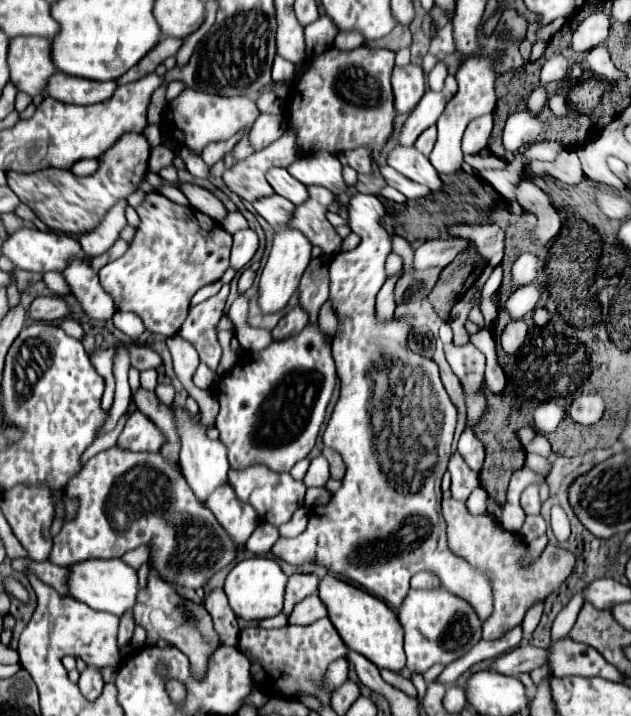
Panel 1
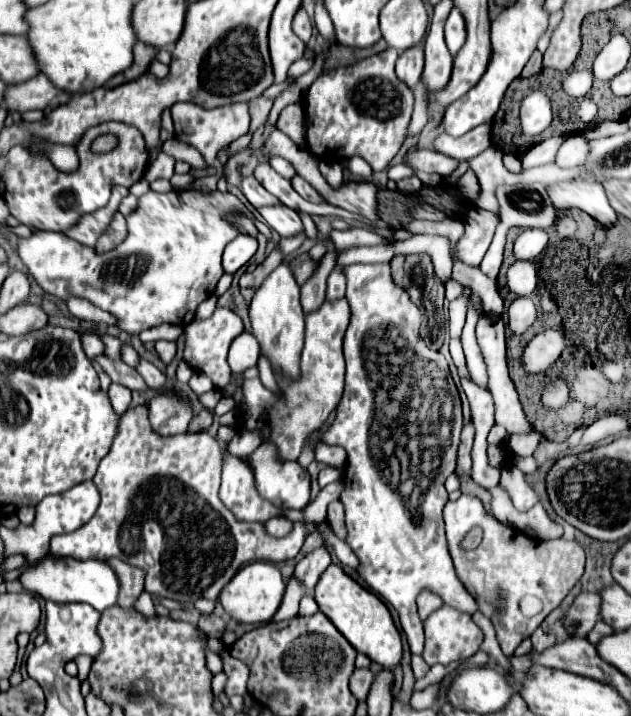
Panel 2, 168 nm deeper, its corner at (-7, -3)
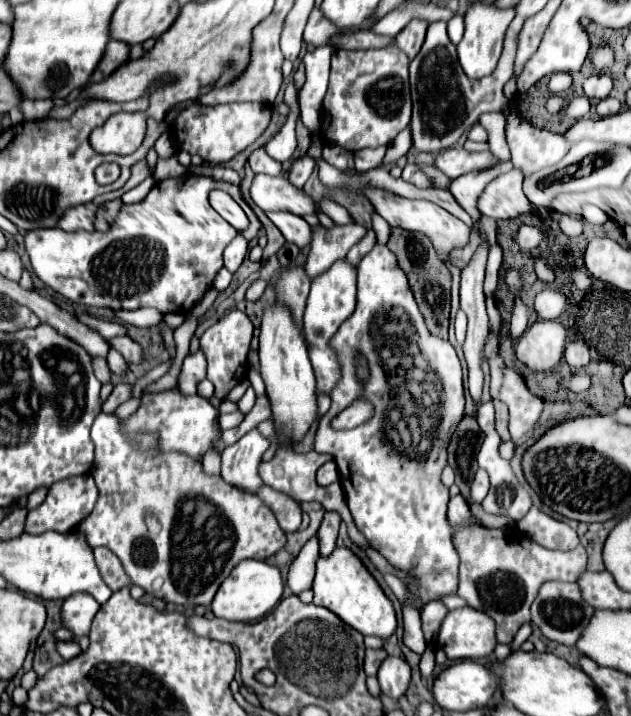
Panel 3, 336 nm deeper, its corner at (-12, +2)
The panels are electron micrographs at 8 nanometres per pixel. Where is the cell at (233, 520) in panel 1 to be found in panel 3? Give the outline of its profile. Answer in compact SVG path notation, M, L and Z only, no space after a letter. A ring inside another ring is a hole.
M258 429L248 431L238 443L222 451L222 479L242 491L256 493L256 489L262 485L258 463L268 447L270 441L262 437Z

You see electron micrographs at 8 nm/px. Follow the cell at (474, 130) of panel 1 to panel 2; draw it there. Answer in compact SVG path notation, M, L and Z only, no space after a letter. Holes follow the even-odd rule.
M487 124L467 132L463 138L451 138L441 134L433 140L433 150L447 154L455 160L471 160L491 146L491 128Z

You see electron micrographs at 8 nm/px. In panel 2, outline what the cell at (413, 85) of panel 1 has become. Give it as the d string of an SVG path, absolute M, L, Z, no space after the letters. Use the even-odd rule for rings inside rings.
M415 46L407 52L403 52L397 60L397 76L401 82L405 82L409 88L413 88L419 80L421 80L421 74L423 74L423 64L425 64L425 58L423 58L423 50L421 46Z

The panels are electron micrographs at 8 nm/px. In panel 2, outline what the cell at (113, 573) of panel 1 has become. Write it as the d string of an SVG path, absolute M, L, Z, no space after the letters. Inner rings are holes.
M47 556L47 558L39 560L39 564L35 568L25 570L19 580L27 590L37 592L45 600L87 602L99 612L115 606L119 590L121 590L115 570L111 570L111 566L103 560L71 560L71 558L51 558L51 556Z

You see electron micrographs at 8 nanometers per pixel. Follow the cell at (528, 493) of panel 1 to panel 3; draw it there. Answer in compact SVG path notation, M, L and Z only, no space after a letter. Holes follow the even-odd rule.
M492 399L484 403L480 406L477 414L477 422L480 430L485 434L482 449L478 453L478 467L486 469L486 473L490 475L490 491L488 491L488 495L482 501L482 509L486 513L492 513L492 515L504 515L504 517L510 517L512 521L520 521L528 513L528 509L532 507L532 499L524 491L524 487L518 483L518 479L514 477L514 473L510 473L510 463L504 461L498 455L501 438L495 430L495 410L492 404Z

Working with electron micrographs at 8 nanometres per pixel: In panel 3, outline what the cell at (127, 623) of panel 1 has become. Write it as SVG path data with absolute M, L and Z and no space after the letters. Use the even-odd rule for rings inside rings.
M96 547L94 557L96 557L96 565L100 569L100 575L102 575L104 583L112 591L118 591L118 589L122 589L126 585L132 585L132 581L128 581L128 575L124 573L124 567L122 567L120 559L110 549Z

